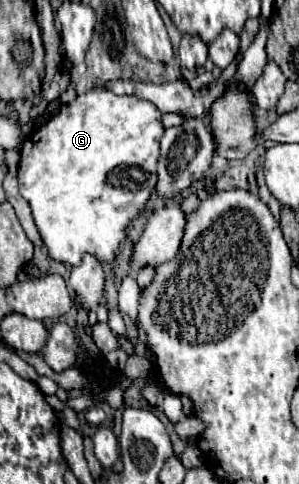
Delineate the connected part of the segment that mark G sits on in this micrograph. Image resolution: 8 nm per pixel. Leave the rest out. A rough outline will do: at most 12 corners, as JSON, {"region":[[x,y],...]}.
{"region":[[104,87],[20,151],[54,261],[114,261],[156,187],[162,113]]}

